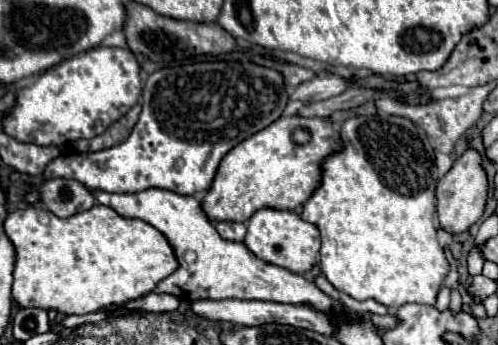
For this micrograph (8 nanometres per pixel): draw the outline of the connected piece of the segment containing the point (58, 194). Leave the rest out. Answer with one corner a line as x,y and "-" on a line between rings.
48,178
40,182
40,202
60,218
84,212
94,206
92,192
78,180

